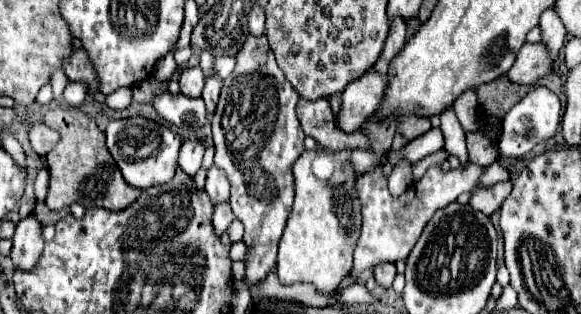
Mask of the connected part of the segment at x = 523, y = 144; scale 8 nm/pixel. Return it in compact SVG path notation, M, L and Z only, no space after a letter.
M538 86L530 90L524 100L520 100L506 116L502 122L502 134L498 140L498 154L500 156L510 156L510 158L522 158L526 156L536 144L546 142L556 136L558 126L560 126L560 100L558 96L548 90L546 86Z

